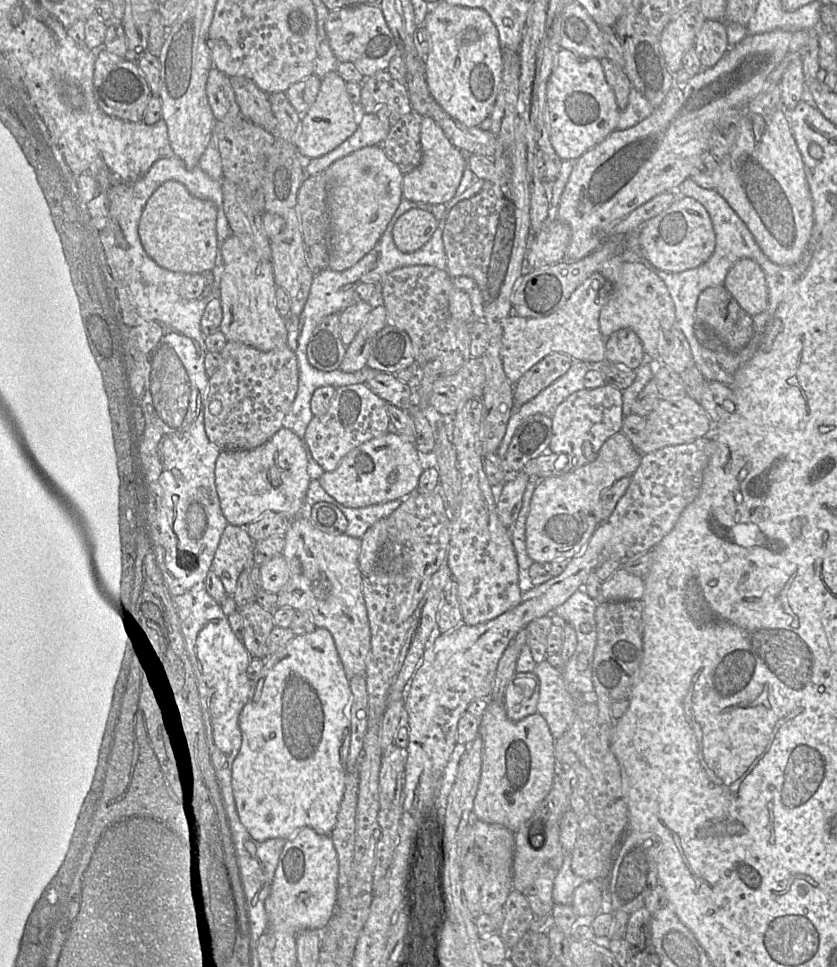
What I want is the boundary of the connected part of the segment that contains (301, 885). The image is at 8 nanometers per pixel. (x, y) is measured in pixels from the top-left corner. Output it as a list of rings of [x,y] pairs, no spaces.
[[[310,827],[297,831],[282,849],[265,901],[267,930],[297,933],[323,929],[336,909],[338,876],[338,855],[330,835],[318,834]]]

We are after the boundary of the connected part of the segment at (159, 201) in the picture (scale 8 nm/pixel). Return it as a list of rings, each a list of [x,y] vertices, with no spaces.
[[[170,180],[148,199],[138,232],[145,252],[160,267],[185,275],[202,274],[212,271],[219,261],[216,220],[217,208],[213,202],[192,196],[183,184]]]

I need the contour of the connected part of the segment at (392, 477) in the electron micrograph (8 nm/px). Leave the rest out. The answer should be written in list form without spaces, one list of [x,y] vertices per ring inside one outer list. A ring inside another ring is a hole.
[[[386,433],[350,451],[335,470],[324,472],[319,482],[342,505],[362,508],[413,494],[421,474],[428,467],[427,455],[420,454],[414,443],[405,440],[398,433]]]

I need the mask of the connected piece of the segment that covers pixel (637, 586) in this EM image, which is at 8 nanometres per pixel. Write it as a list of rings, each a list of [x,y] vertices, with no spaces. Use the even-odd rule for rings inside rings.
[[[623,566],[602,583],[604,601],[641,600],[644,578],[629,573]]]

